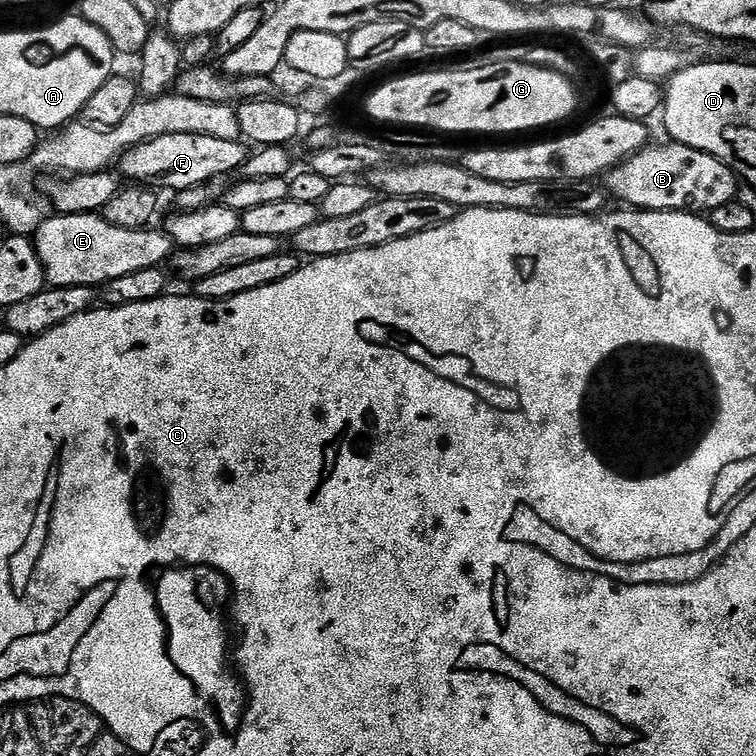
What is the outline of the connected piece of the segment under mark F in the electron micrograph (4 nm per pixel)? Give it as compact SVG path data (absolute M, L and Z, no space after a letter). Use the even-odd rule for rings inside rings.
M162 134L153 140L135 144L119 156L118 172L125 181L139 182L144 186L161 184L178 193L190 186L211 185L211 180L228 176L231 172L232 175L239 173L249 155L249 145L243 139L210 138L210 134Z

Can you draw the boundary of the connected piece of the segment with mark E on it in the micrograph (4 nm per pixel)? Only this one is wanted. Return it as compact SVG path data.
M83 212L82 214L52 214L40 223L34 234L36 253L44 267L44 279L53 288L92 288L102 286L114 278L122 278L122 274L130 274L134 270L161 267L173 255L174 245L167 232L155 227L123 228L106 222L103 215Z

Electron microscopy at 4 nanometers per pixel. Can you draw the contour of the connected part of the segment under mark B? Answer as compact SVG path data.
M649 143L603 177L607 195L621 200L621 205L645 212L695 212L710 214L718 206L737 199L738 177L729 164L723 164L714 154L694 150L685 144Z

